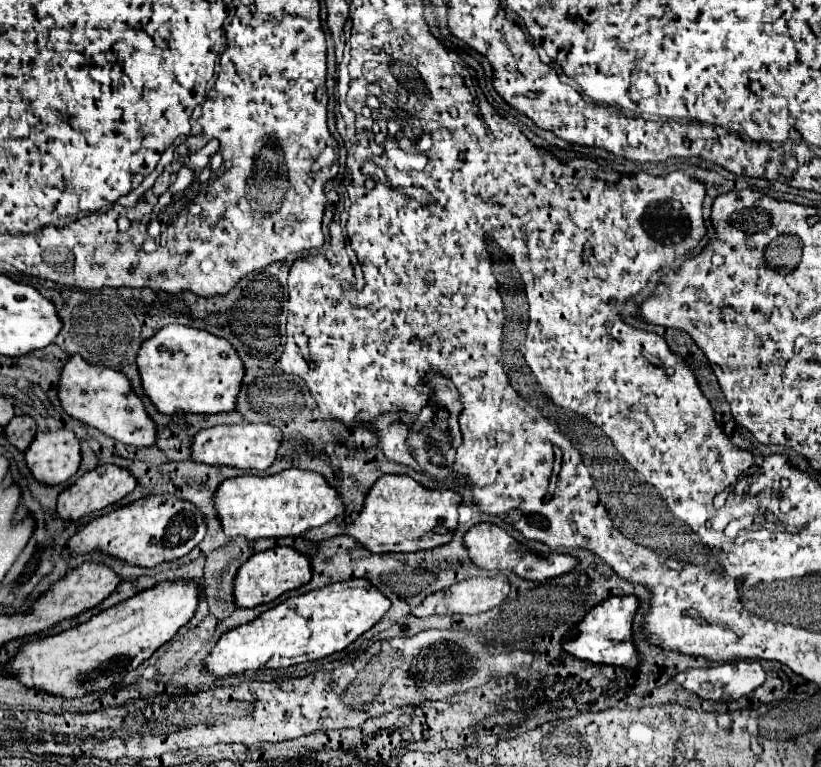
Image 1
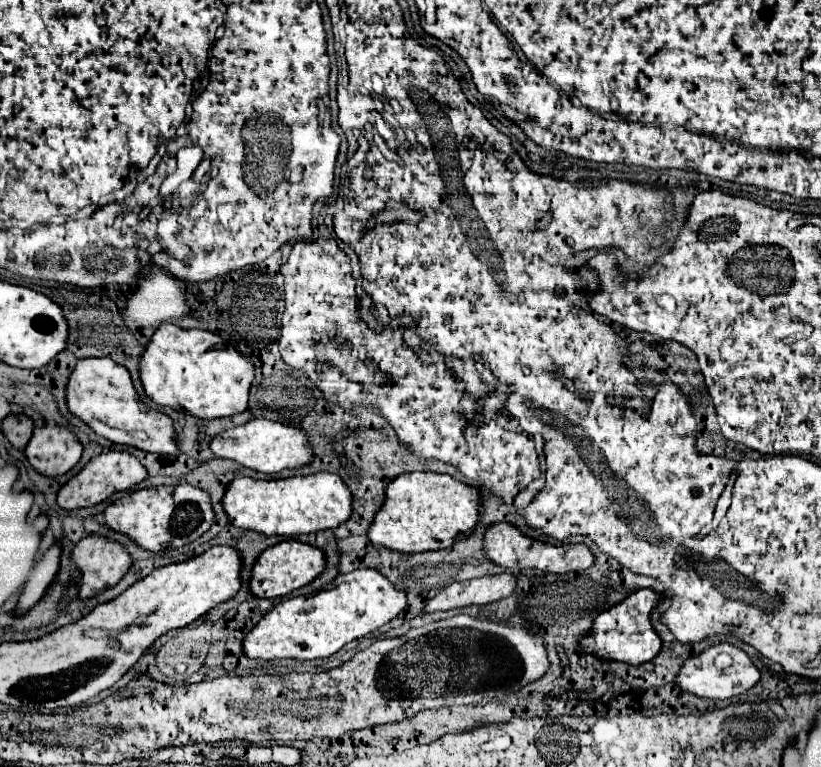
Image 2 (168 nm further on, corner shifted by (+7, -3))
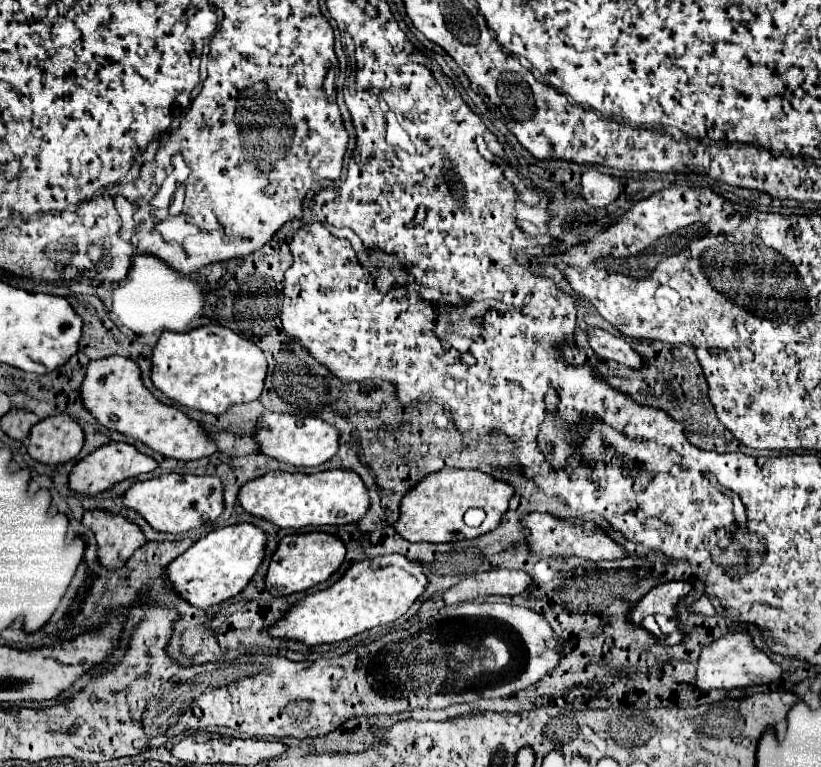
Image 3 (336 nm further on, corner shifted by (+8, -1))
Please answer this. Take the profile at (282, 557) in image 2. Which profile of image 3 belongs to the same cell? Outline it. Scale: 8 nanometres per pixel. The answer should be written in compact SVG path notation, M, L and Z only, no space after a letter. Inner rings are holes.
M327 533L285 535L279 541L279 545L277 545L277 549L269 561L269 569L265 575L267 591L273 597L305 591L317 583L323 583L343 563L343 559L345 559L345 545L335 535L327 535Z

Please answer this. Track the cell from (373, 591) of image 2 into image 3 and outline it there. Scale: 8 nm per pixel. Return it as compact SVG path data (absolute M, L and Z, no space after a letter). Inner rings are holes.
M393 553L377 559L363 559L361 563L353 563L335 585L293 603L277 623L269 625L267 633L271 639L291 639L307 647L351 639L371 627L399 619L425 591L425 585L427 579L421 565L403 555Z

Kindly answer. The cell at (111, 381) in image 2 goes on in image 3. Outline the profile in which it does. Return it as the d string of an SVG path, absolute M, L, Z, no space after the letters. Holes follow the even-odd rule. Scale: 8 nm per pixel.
M111 355L99 361L89 361L81 383L81 401L85 409L107 429L131 435L165 457L201 459L217 451L217 447L205 439L205 433L197 427L197 421L189 419L185 413L181 417L179 407L161 403L143 387L139 367L127 357Z

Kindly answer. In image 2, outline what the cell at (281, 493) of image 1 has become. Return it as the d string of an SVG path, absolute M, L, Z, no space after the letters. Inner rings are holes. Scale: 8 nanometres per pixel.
M314 473L286 479L238 477L228 485L224 509L230 521L240 529L252 529L264 535L306 535L322 529L334 529L352 515L352 493L334 473Z

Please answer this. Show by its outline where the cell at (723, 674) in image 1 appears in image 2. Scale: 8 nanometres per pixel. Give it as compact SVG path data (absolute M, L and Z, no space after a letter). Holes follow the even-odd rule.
M716 643L716 645L708 647L706 651L702 651L698 655L692 655L684 663L684 667L682 667L682 671L680 671L678 679L676 679L676 683L684 691L690 691L690 693L694 693L698 697L706 697L706 699L730 699L730 697L736 697L736 695L752 689L758 681L760 681L758 667L752 663L752 659L742 649L738 649L738 647L730 645L730 643Z

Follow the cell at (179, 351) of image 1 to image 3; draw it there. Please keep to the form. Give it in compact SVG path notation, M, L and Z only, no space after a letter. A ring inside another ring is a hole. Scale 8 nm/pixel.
M221 325L197 327L189 333L161 333L151 357L151 381L169 399L197 411L221 415L235 403L259 399L267 361L263 351Z

